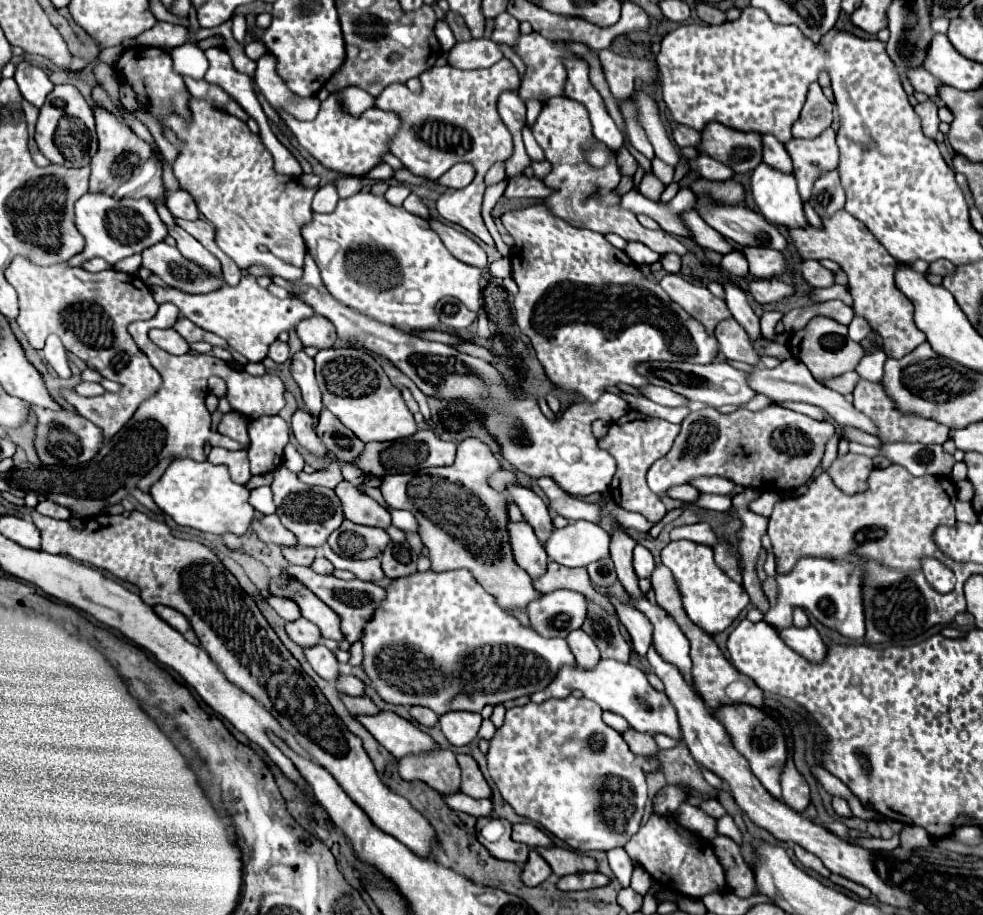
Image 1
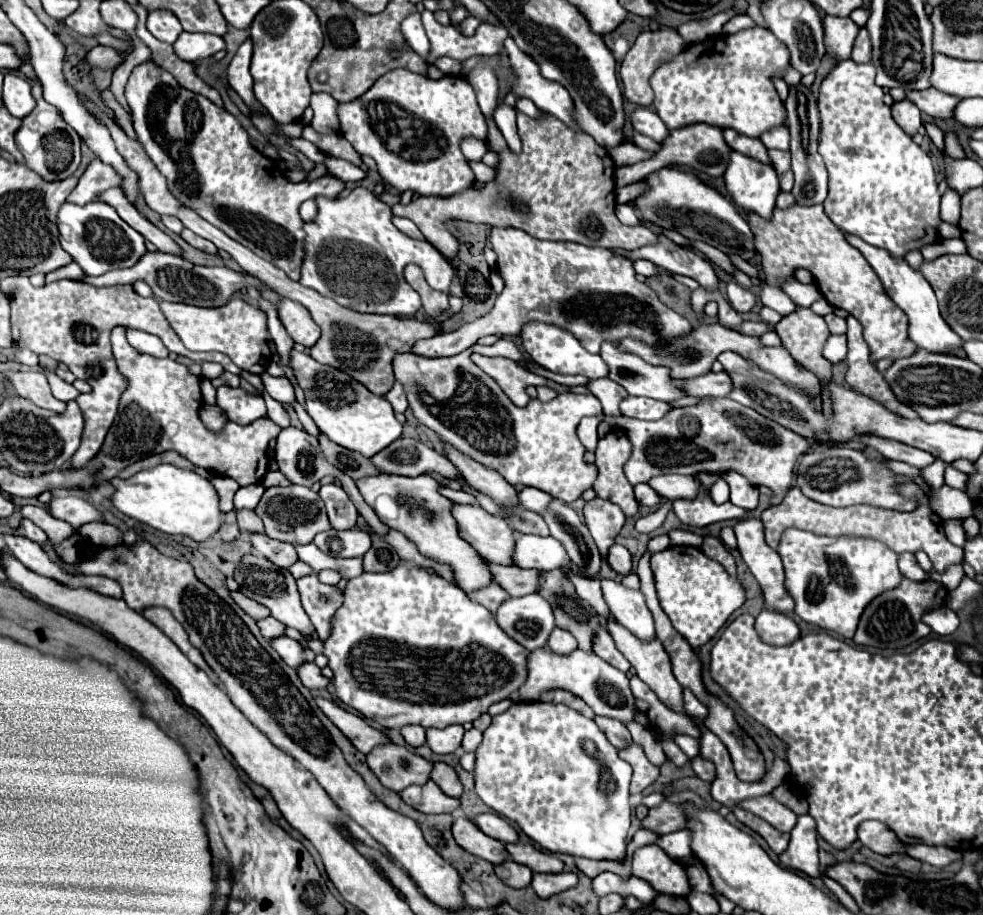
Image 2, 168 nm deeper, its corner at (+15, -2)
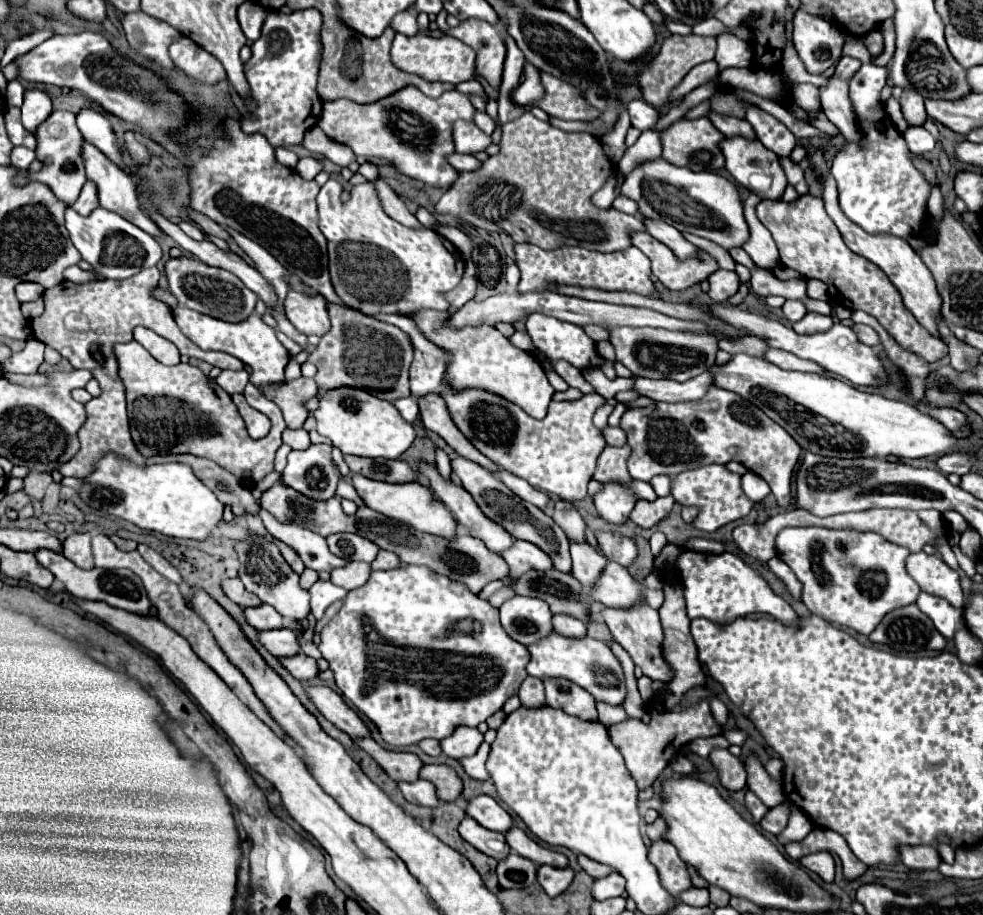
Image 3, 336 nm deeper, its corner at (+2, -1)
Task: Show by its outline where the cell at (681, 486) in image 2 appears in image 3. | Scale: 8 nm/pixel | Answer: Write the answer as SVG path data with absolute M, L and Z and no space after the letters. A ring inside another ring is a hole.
M656 475L654 479L650 479L650 485L658 497L666 497L670 493L670 477L666 475Z

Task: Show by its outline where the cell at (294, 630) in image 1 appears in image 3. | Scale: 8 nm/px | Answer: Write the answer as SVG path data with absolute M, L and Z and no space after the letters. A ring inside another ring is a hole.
M258 605L258 607L246 607L244 619L258 631L266 629L278 629L282 627L282 615L274 611L270 605Z

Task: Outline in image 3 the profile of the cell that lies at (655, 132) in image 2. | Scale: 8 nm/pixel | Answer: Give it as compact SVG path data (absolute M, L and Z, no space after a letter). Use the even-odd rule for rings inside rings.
M636 99L636 101L630 101L628 103L628 113L630 113L630 123L632 127L640 129L640 131L646 131L646 129L652 129L656 125L656 121L660 119L658 111L654 107L650 107L646 101L642 99Z

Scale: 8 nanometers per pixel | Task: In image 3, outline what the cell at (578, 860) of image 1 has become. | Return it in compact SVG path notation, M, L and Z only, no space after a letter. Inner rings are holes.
M512 827L506 833L508 845L514 853L518 853L520 857L526 857L530 861L534 861L536 865L552 865L552 867L568 867L568 859L562 853L550 851L542 845L538 845L534 839L530 839L520 827Z

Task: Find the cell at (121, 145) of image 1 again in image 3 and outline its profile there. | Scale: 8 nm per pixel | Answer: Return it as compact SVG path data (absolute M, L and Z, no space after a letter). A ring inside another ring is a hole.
M88 181L82 187L82 193L78 197L78 201L74 203L74 211L78 211L80 215L90 215L90 211L94 211L98 207L98 195L96 195L96 185L92 181Z

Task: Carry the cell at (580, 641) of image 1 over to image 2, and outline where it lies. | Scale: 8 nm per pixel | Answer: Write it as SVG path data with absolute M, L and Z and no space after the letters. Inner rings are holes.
M555 628L549 638L549 648L551 648L551 652L565 656L577 648L577 640L573 640L573 636L567 630Z

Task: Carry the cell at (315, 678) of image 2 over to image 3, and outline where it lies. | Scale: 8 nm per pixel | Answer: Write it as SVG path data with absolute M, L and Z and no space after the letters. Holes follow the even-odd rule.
M298 653L294 657L280 657L278 659L282 667L286 667L296 679L300 681L306 681L306 679L314 679L318 675L318 669L316 669L316 659L304 655L304 653Z

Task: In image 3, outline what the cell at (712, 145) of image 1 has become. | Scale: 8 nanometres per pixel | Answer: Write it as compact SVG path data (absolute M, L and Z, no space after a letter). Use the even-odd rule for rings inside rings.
M700 117L694 121L674 121L668 129L660 133L662 139L662 157L676 167L690 167L692 171L718 171L724 167L722 151L718 143L722 141L722 133L710 123L708 117Z

